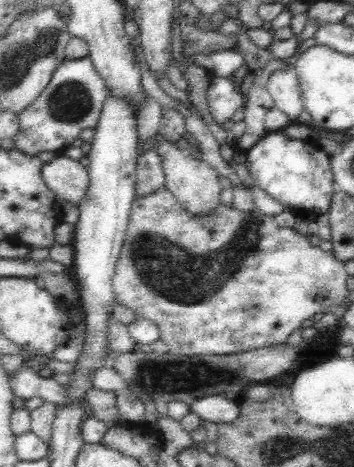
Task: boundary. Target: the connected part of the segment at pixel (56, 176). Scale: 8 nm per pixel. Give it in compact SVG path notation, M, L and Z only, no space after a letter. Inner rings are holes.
M58 155L54 161L43 166L42 175L46 185L54 192L59 202L65 201L79 207L84 201L90 176L88 169L82 167L79 161Z

